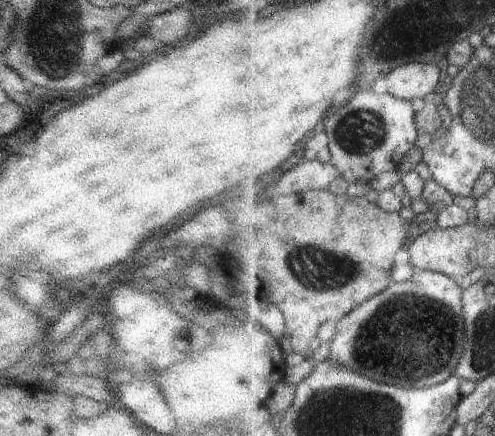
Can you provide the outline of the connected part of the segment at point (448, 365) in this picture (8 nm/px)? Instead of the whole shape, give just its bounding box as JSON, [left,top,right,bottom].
[322,269,464,388]

